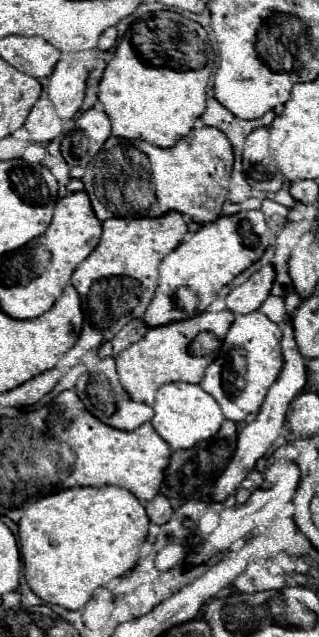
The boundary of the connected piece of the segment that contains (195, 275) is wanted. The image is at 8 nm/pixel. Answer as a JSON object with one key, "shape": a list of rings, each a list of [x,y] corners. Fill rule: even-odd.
{"shape":[[[243,210],[233,216],[219,216],[203,224],[195,234],[189,234],[159,266],[159,280],[145,320],[153,326],[187,320],[201,314],[217,298],[219,290],[227,286],[237,274],[257,262],[269,246],[269,232],[261,210]]]}

